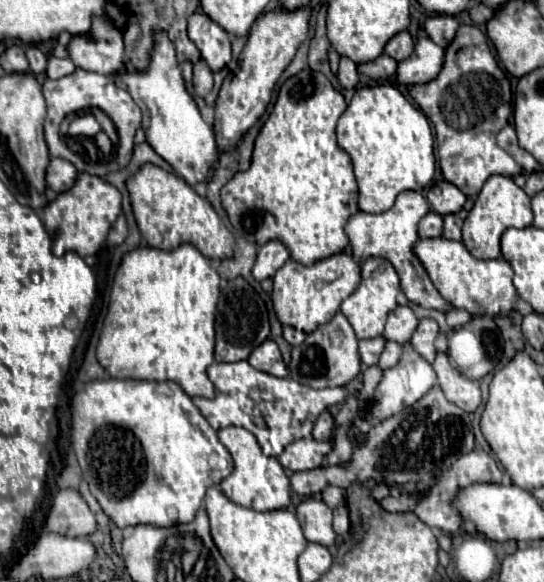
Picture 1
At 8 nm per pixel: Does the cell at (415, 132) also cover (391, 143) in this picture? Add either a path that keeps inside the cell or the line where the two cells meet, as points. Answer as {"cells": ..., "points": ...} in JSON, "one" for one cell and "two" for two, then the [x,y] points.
{"cells":"one","points":[[416,131],[412,125],[398,143]]}

